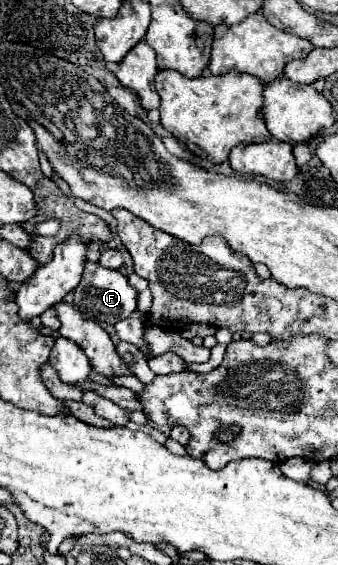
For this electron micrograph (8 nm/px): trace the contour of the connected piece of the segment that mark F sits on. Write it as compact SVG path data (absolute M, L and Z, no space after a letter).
M88 261L88 265L84 267L82 281L74 289L74 305L84 317L114 325L116 321L126 319L136 309L136 289L128 285L128 279L120 271Z

